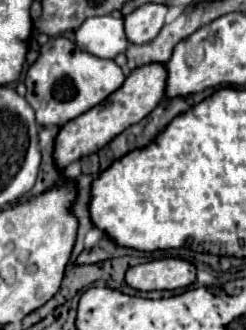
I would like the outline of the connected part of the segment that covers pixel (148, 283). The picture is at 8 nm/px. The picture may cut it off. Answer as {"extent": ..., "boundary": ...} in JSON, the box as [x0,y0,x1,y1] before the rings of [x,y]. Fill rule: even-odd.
{"extent":[126,259,196,291],"boundary":[[[158,259],[126,271],[126,283],[136,291],[184,289],[196,281],[196,269],[182,259]]]}

